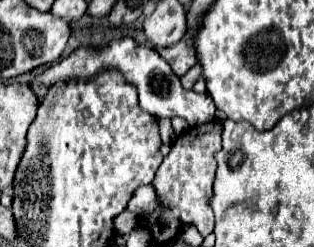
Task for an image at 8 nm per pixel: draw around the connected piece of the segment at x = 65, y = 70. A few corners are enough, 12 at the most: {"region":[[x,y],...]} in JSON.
{"region":[[131,37],[79,47],[33,85],[123,71],[153,117],[215,119],[207,93],[185,91],[157,51]]}

